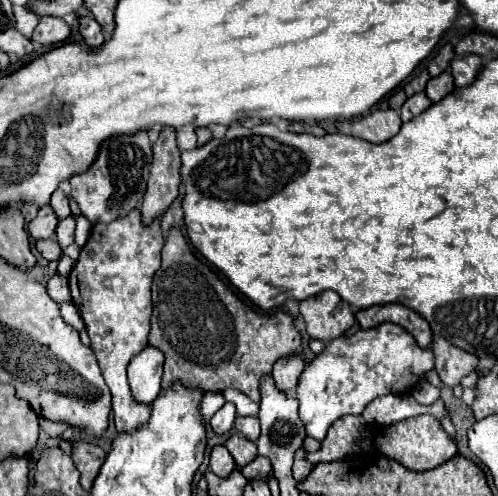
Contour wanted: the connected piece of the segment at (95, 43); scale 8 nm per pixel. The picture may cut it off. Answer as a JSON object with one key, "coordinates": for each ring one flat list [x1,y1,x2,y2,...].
{"coordinates":[[80,18,80,36,88,48,98,48,100,44,104,44,102,28,92,18]]}

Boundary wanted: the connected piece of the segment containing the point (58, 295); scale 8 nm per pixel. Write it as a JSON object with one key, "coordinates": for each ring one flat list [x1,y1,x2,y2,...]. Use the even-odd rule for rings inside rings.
{"coordinates":[[54,274,54,278,48,282,48,294,56,302,70,302,70,288,68,288,68,278]]}

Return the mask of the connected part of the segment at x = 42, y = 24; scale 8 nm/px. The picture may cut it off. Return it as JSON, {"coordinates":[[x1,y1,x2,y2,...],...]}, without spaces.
{"coordinates":[[42,16,32,36,32,40,40,42,42,46,58,46,68,42,68,38,70,38,68,24,56,16]]}

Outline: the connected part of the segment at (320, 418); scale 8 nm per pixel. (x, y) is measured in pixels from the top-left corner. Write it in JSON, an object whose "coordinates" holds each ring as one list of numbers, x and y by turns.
{"coordinates":[[392,322,334,338,310,364,306,364,296,386,300,418,306,424,308,436,322,442,328,428,338,418,362,414,374,398,412,392,416,382,430,370,434,370,432,348,420,348,410,332]]}

